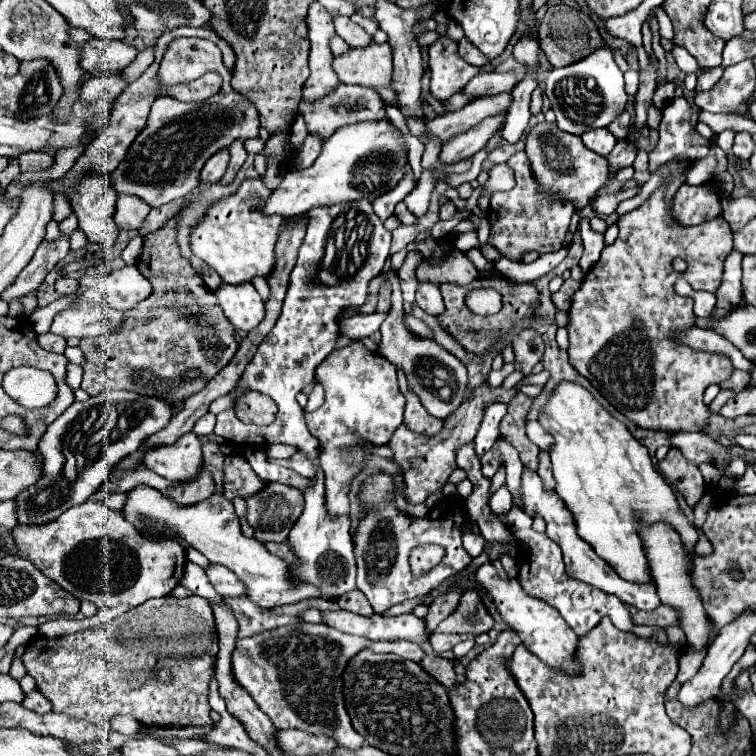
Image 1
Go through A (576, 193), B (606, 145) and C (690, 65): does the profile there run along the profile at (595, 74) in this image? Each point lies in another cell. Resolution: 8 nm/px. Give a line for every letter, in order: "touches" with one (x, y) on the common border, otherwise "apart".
A: touches (564, 130)
B: touches (593, 127)
C: apart

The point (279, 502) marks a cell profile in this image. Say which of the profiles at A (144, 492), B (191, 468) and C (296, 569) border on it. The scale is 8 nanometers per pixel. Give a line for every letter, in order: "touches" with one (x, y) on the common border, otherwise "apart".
A: touches (258, 541)
B: apart
C: touches (296, 518)

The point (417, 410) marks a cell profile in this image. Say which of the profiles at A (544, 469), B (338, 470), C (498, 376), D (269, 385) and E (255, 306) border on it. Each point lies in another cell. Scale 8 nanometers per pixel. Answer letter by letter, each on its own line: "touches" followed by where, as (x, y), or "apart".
A: apart
B: touches (403, 394)
C: apart
D: apart
E: apart

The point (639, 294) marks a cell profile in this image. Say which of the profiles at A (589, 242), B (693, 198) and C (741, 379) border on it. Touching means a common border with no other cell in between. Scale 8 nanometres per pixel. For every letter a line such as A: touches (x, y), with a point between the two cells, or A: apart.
A: touches (596, 260)
B: touches (682, 222)
C: touches (728, 378)

